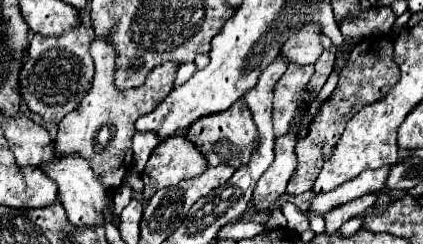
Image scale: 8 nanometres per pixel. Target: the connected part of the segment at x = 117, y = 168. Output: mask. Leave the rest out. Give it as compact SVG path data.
M107 35L95 37L95 41L91 43L91 55L95 61L93 85L87 91L87 95L81 99L79 107L61 119L55 139L55 151L59 155L71 151L83 155L91 163L95 175L99 175L103 187L115 191L117 187L121 187L123 177L133 167L133 151L131 151L131 139L135 135L133 123L135 119L139 119L139 115L143 115L143 111L151 111L151 107L155 107L155 103L159 103L159 99L163 99L163 95L167 95L167 91L173 89L179 63L173 61L163 63L151 69L147 81L141 87L121 91L113 83L113 75L117 69L115 65L117 51Z

